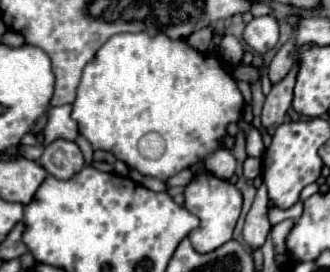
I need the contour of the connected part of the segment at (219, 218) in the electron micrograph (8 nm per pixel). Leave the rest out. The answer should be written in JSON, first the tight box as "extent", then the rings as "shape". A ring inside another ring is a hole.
{"extent":[184,172,242,254],"shape":[[[200,172],[184,188],[184,208],[200,218],[200,226],[192,230],[188,238],[196,252],[206,254],[206,252],[220,248],[228,240],[232,240],[234,226],[242,212],[242,192],[228,180],[216,178],[212,172]]]}

